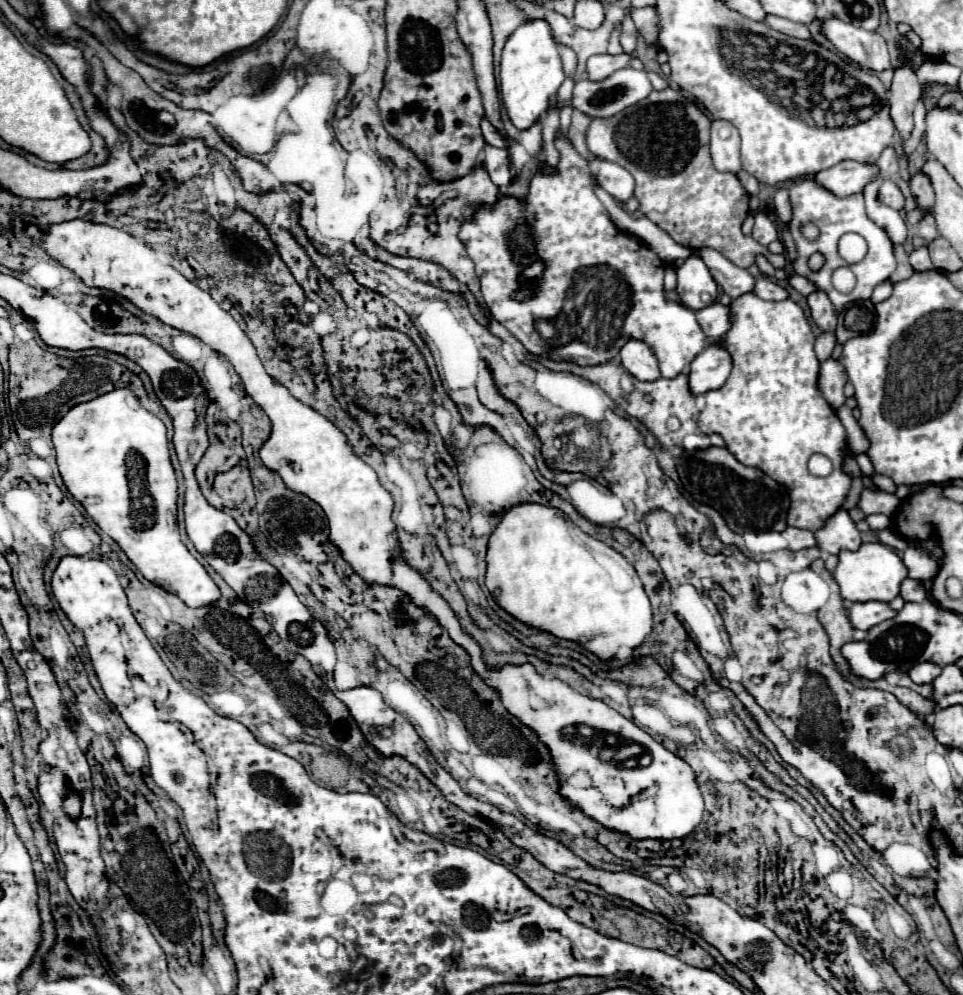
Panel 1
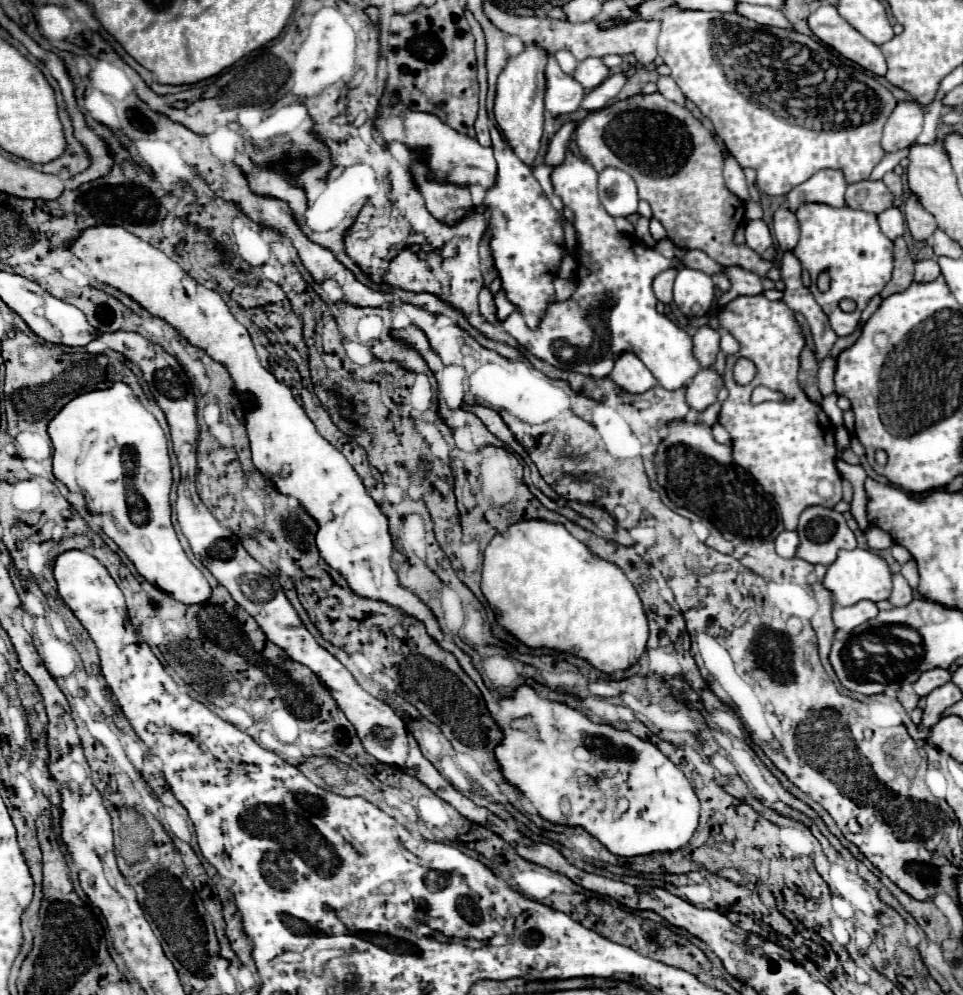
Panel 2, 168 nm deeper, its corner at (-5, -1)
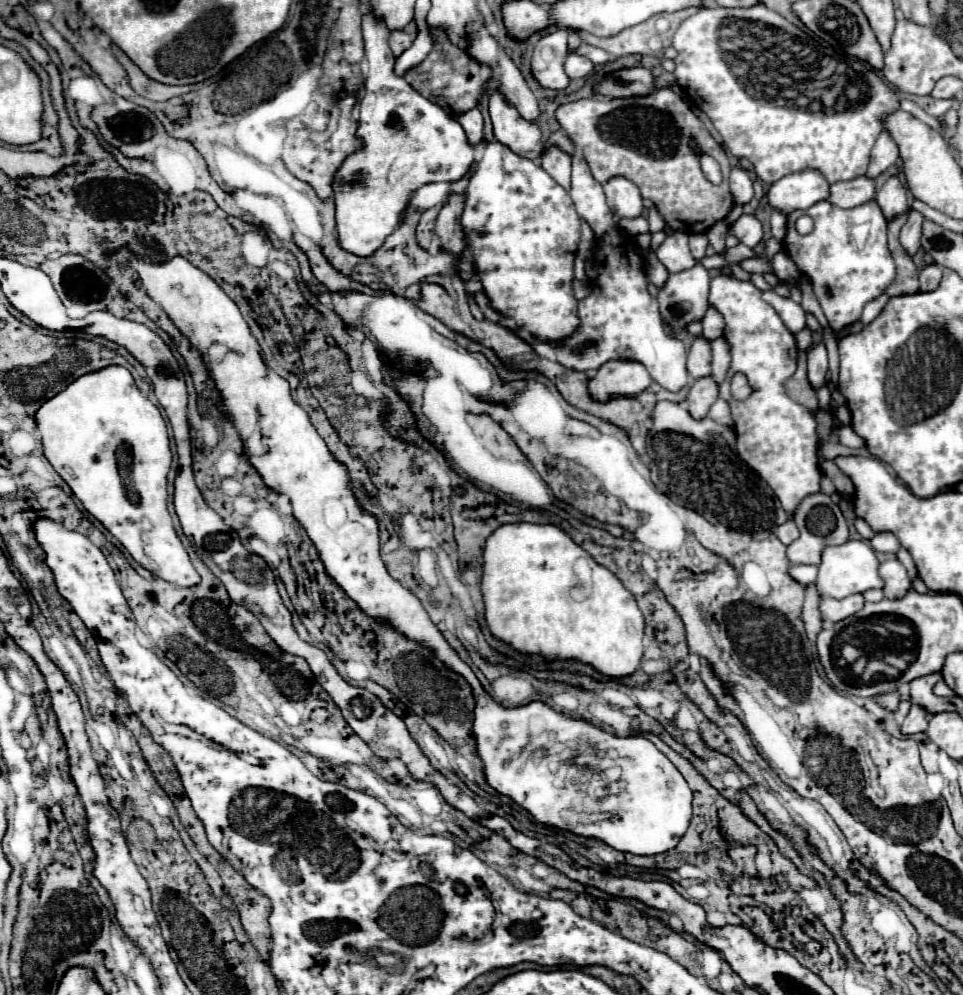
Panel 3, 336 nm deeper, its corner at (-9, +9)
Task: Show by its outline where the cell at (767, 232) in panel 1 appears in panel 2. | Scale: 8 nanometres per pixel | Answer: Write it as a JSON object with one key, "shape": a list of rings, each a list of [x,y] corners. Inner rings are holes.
{"shape":[[[750,220],[746,222],[746,244],[762,254],[768,246],[772,246],[774,238],[772,238],[772,232],[768,228],[768,224],[764,220]]]}

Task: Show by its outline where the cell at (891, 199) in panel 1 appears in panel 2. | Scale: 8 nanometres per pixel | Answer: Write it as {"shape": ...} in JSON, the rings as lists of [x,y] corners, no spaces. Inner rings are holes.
{"shape":[[[882,180],[856,182],[856,184],[850,184],[846,190],[846,206],[850,206],[850,208],[880,214],[886,208],[890,208],[892,202],[894,202],[894,196]]]}

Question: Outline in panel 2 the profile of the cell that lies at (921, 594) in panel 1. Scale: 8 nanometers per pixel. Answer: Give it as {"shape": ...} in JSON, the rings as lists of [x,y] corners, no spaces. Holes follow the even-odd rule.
{"shape":[[[894,574],[894,592],[888,598],[894,606],[906,606],[914,600],[914,592],[908,586],[908,582],[902,578],[902,574]]]}

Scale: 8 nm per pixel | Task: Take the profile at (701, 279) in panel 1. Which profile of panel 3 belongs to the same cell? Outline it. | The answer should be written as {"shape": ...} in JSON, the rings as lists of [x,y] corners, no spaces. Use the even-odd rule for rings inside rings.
{"shape":[[[702,264],[670,274],[658,290],[658,308],[664,326],[680,334],[688,324],[700,322],[708,310],[710,274]]]}

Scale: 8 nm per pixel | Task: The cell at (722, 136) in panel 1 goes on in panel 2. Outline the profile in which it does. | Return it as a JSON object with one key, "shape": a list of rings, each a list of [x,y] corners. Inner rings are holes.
{"shape":[[[724,150],[724,180],[726,180],[726,186],[730,188],[730,192],[734,192],[744,202],[750,200],[744,170],[742,170],[738,160],[728,150]]]}

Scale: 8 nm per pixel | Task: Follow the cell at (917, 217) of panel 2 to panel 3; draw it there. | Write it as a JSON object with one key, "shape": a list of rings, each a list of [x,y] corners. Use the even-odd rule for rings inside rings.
{"shape":[[[916,210],[910,212],[906,224],[900,230],[900,244],[906,250],[908,256],[914,256],[920,250],[920,236],[922,236],[922,222],[924,216],[918,214]]]}

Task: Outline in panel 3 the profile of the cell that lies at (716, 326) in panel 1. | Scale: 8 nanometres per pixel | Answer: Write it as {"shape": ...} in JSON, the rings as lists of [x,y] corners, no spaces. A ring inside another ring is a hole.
{"shape":[[[696,338],[692,342],[692,348],[688,352],[686,358],[686,370],[690,374],[690,378],[698,380],[698,378],[706,378],[712,374],[712,366],[710,366],[710,342],[706,338]]]}

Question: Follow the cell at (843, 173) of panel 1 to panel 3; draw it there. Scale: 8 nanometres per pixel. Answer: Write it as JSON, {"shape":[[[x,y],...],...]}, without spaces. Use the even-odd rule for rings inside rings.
{"shape":[[[804,170],[774,182],[768,190],[768,204],[782,214],[806,210],[828,198],[828,182],[816,170]]]}

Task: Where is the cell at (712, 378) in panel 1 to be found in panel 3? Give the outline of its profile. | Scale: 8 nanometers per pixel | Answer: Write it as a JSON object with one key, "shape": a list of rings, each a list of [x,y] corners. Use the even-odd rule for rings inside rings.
{"shape":[[[700,378],[692,384],[690,392],[688,392],[688,412],[694,420],[702,420],[706,418],[710,406],[716,402],[718,398],[718,384],[712,378]]]}

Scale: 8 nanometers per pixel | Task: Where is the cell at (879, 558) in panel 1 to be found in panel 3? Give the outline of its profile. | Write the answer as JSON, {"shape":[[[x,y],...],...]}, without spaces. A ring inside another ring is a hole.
{"shape":[[[848,540],[840,546],[826,546],[822,550],[822,562],[818,566],[818,578],[816,578],[816,588],[820,596],[830,596],[830,598],[846,598],[850,594],[866,592],[870,588],[882,588],[882,578],[878,576],[878,558],[874,550],[862,542],[862,540]]]}

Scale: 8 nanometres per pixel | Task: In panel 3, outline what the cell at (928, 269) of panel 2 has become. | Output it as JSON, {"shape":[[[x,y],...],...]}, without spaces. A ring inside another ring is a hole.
{"shape":[[[930,264],[920,272],[920,290],[922,292],[932,292],[938,288],[942,278],[942,268],[938,264]]]}

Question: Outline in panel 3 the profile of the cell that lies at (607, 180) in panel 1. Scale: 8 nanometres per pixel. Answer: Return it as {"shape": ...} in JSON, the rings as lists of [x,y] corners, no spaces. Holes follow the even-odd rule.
{"shape":[[[612,178],[604,186],[606,202],[614,214],[620,218],[636,218],[642,214],[642,196],[638,194],[638,186],[626,182],[626,178]]]}

